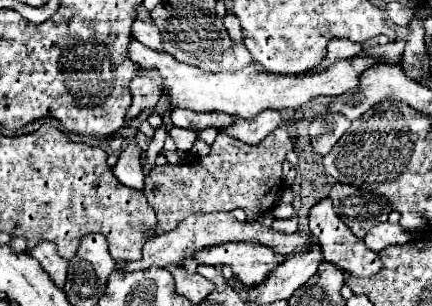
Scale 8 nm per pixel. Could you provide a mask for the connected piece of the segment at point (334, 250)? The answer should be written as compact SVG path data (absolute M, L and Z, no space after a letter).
M330 197L318 201L310 213L308 213L308 221L310 221L310 231L316 237L316 241L322 247L322 255L328 263L334 263L336 267L340 267L342 271L350 273L352 277L374 277L380 269L382 269L382 261L378 257L378 253L370 251L362 239L354 237L350 233L350 229L340 221L340 217L334 211L334 205L330 201Z

